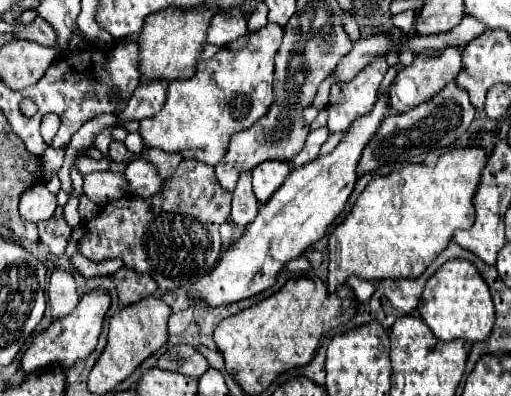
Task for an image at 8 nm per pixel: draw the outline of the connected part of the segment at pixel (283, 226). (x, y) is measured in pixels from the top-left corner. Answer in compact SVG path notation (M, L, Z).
M380 93L372 111L352 121L350 129L344 133L344 139L332 153L310 161L304 167L292 169L284 185L272 195L268 203L260 207L256 219L246 227L246 233L230 245L218 267L190 287L190 297L200 299L206 305L228 305L272 287L284 263L296 259L302 251L320 241L326 233L326 227L342 213L358 179L356 169L362 151L378 133L388 113L388 93Z

